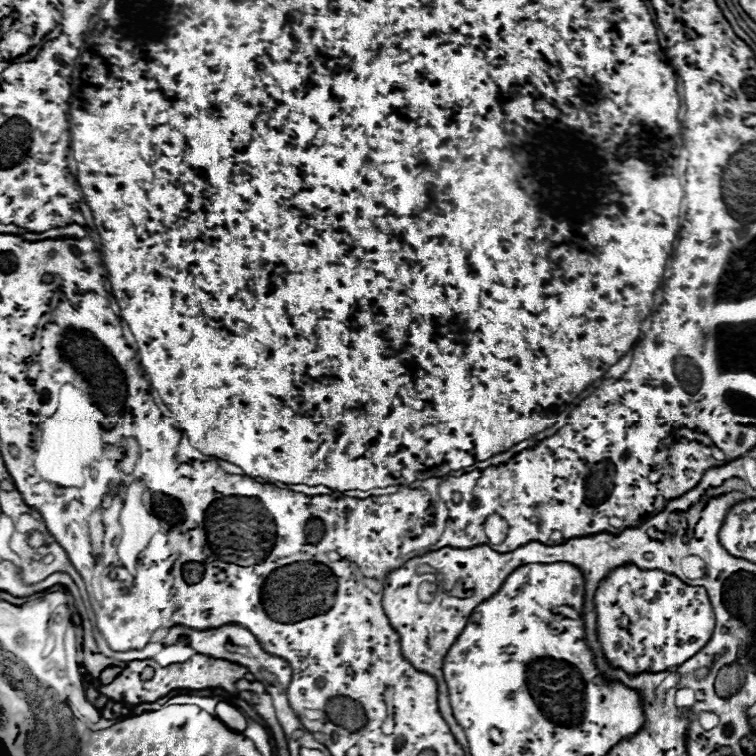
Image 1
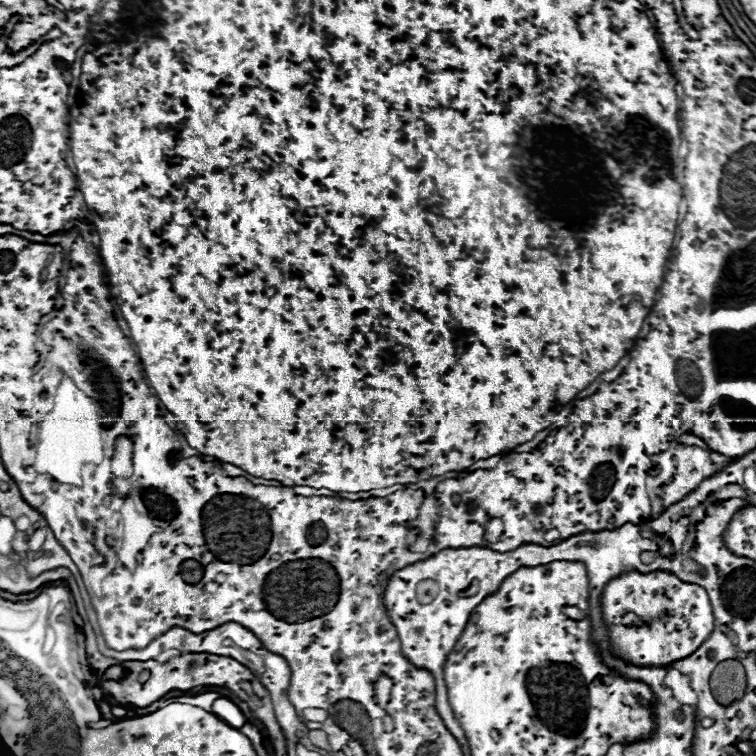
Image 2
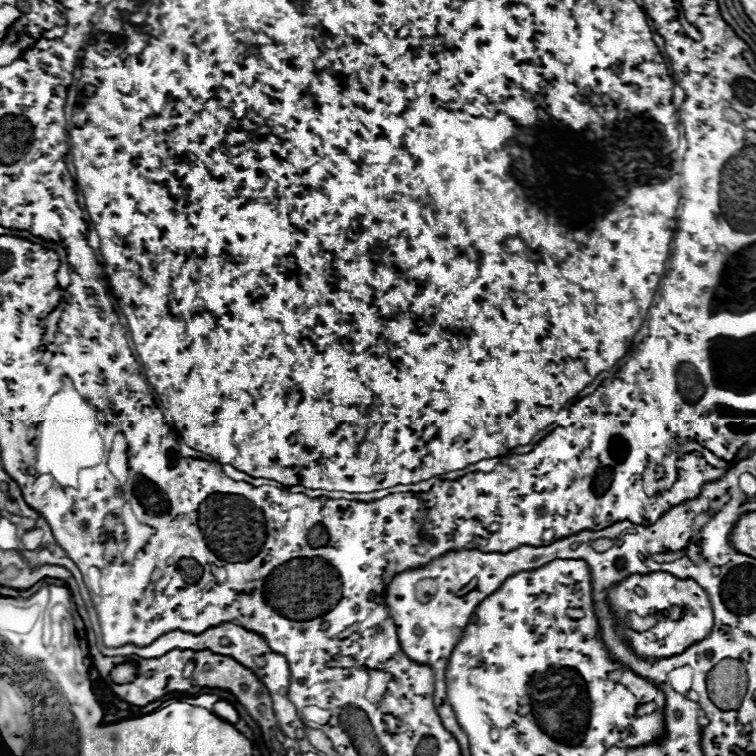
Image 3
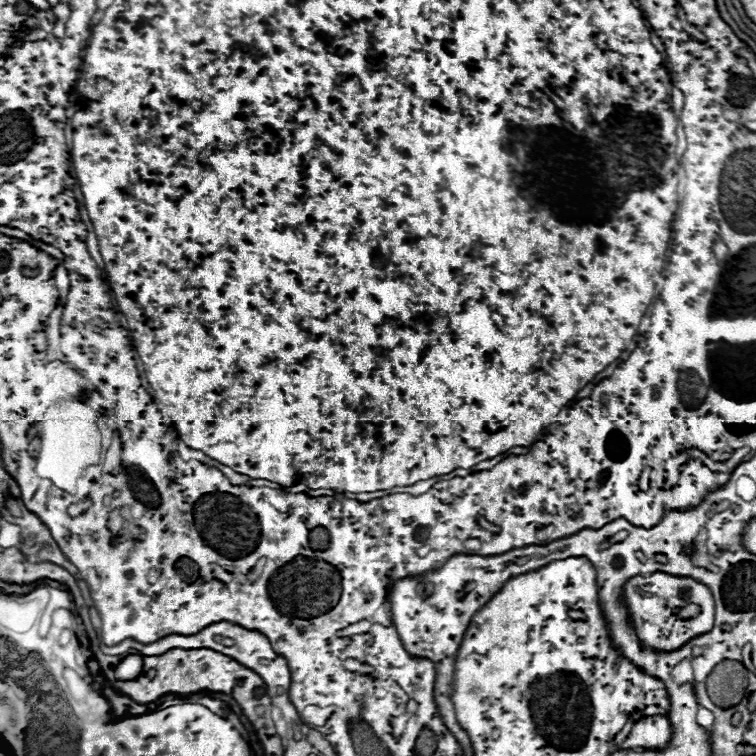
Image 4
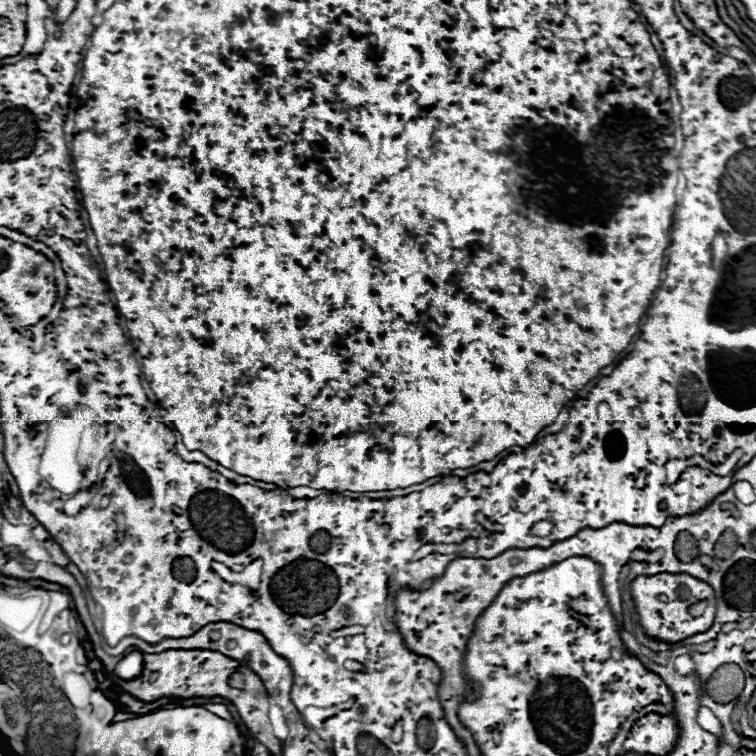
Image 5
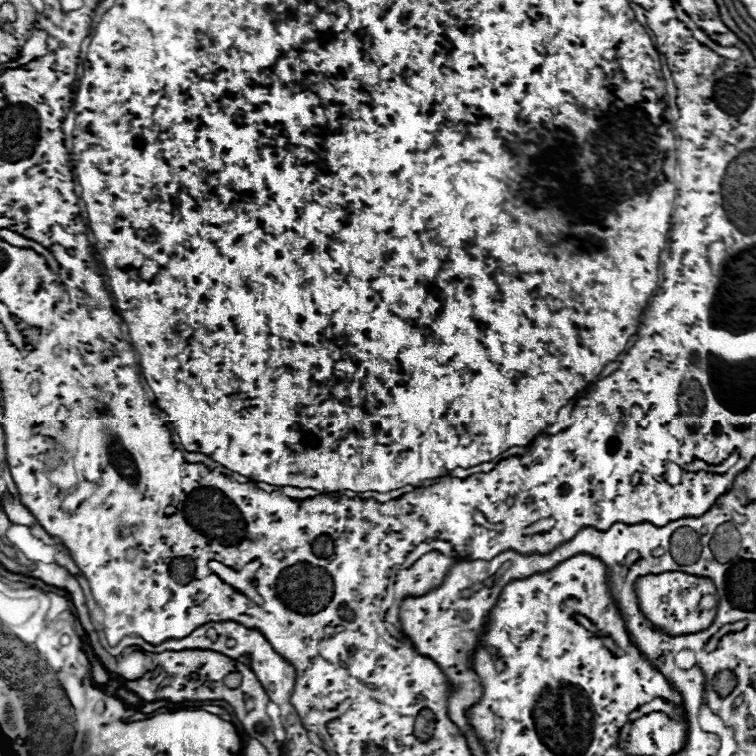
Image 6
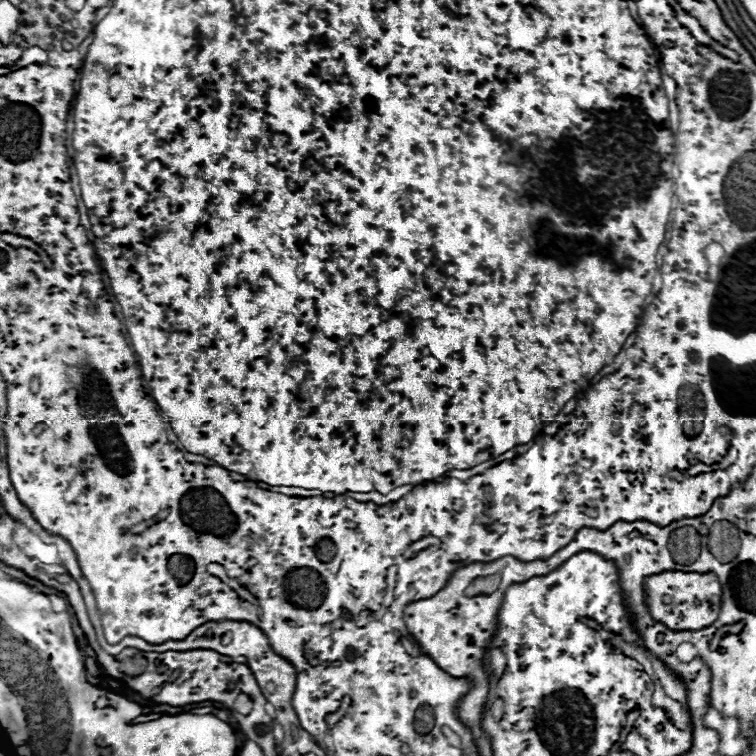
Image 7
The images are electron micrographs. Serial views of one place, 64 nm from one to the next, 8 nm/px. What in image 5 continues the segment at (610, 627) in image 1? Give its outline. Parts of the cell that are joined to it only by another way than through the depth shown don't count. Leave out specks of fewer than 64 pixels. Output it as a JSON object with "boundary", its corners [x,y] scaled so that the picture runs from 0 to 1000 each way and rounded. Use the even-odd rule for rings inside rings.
{"boundary":[[[865,759],[865,762],[844,762],[833,772],[836,791],[841,799],[841,810],[847,815],[847,825],[854,839],[865,844],[876,844],[881,849],[899,849],[923,836],[934,836],[947,812],[947,788],[944,780],[931,770],[910,759]],[[926,802],[923,810],[913,810]],[[923,812],[923,815],[921,815]]]}

